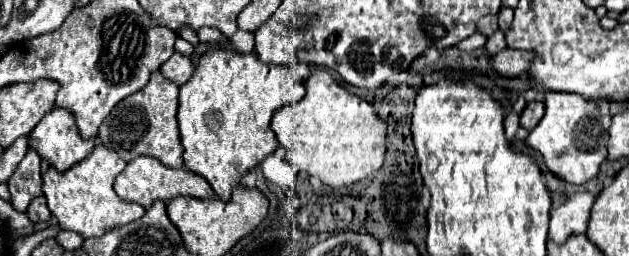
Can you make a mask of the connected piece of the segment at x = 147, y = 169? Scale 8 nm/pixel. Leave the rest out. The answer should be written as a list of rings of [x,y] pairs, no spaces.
[[[137,156],[135,160],[131,160],[125,166],[125,170],[115,178],[113,188],[115,188],[119,198],[123,198],[127,202],[137,202],[145,208],[149,208],[157,198],[171,200],[175,196],[195,196],[195,198],[215,196],[213,188],[209,186],[209,182],[203,176],[199,176],[195,172],[189,172],[187,168],[169,168],[153,156]]]

